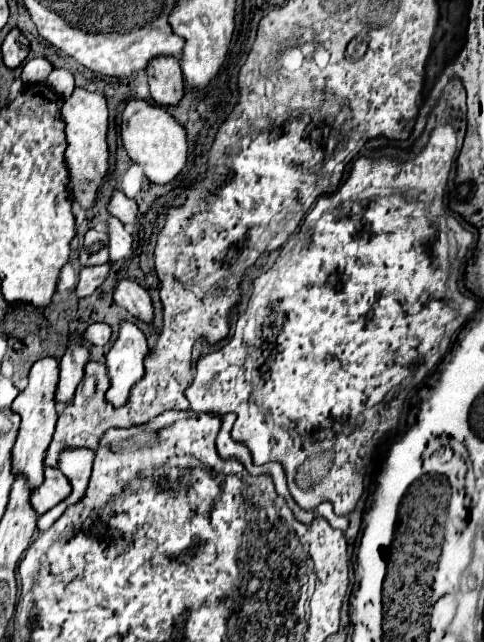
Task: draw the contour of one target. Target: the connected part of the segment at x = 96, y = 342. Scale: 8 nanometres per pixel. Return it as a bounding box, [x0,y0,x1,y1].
[83,322,111,346]

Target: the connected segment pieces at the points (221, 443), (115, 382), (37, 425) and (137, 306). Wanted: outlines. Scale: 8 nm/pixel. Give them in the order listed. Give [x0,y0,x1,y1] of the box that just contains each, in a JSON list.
[[217,414,239,456],[107,322,149,406],[11,358,59,488],[113,280,153,322]]

